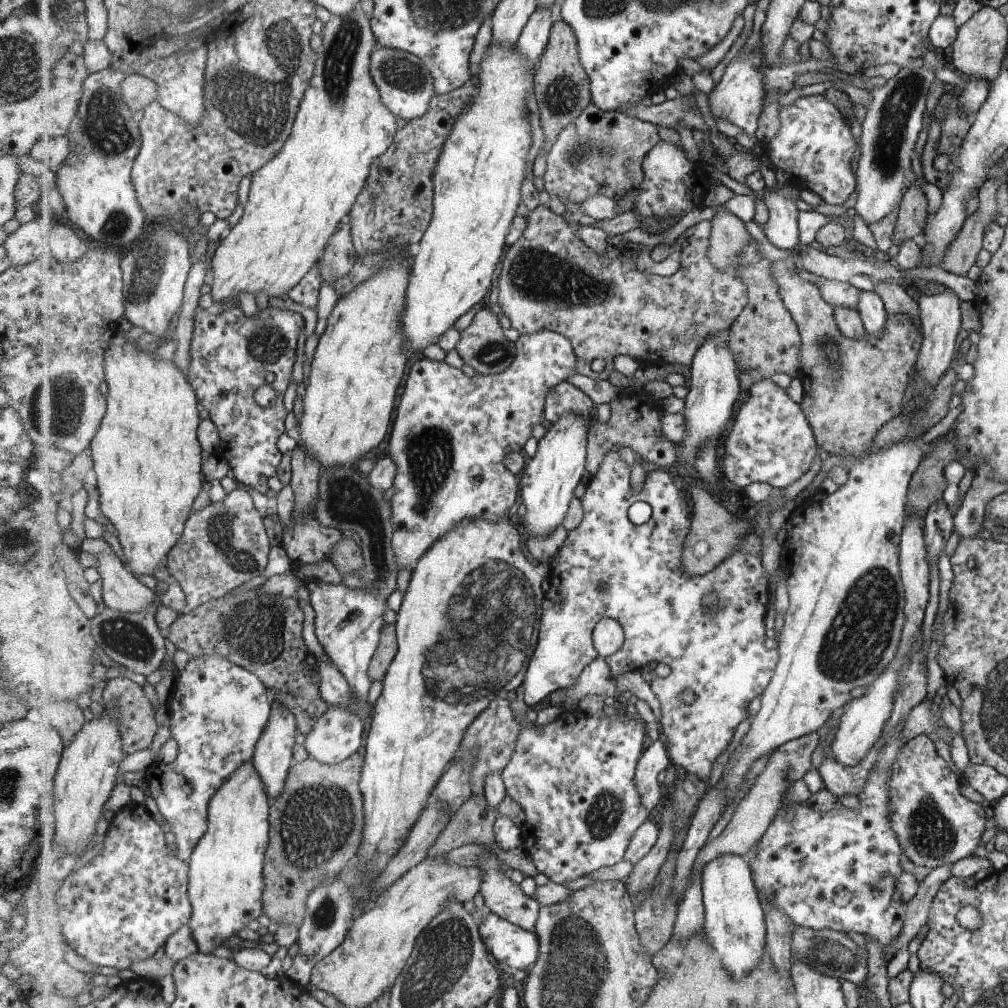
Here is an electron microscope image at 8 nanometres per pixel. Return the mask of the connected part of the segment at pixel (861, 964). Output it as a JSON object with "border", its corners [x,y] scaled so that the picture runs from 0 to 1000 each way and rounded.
{"border":[[[792,919],[787,925],[787,940],[786,946],[791,950],[795,950],[797,954],[801,954],[803,958],[822,966],[822,968],[830,968],[830,970],[840,971],[854,978],[858,975],[860,968],[860,950],[861,945],[858,938],[851,938],[840,929],[840,926],[826,921],[816,921],[816,923],[809,923],[799,919]]]}

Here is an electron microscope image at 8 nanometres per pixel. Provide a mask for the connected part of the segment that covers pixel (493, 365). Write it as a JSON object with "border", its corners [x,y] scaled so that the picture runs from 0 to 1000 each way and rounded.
{"border":[[[484,304],[479,305],[469,319],[459,328],[452,343],[452,349],[461,361],[467,363],[473,370],[488,372],[501,369],[512,356],[513,341],[503,337],[501,327],[495,319],[492,312],[489,312]]]}

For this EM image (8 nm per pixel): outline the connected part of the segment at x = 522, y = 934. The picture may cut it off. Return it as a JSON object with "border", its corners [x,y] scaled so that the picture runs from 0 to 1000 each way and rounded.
{"border":[[[481,904],[477,908],[476,924],[490,950],[507,960],[520,961],[535,952],[538,938],[529,920],[512,918],[495,907]]]}

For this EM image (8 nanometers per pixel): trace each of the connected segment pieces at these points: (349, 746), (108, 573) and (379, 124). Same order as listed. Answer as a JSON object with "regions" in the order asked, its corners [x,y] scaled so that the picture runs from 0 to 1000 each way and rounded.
{"regions":[[[[327,700],[321,710],[311,721],[310,726],[303,731],[302,741],[310,753],[325,759],[333,759],[354,747],[360,740],[360,726],[362,726],[361,714],[352,710],[348,702]]],[[[97,549],[96,566],[102,579],[102,598],[108,604],[123,608],[138,609],[146,605],[154,593],[155,586],[146,583],[136,570],[130,567],[116,550]]],[[[356,8],[350,14],[346,14],[346,16],[329,15],[326,22],[321,26],[320,38],[322,39],[322,44],[320,44],[320,48],[316,52],[309,83],[307,83],[307,87],[303,91],[302,98],[299,99],[294,122],[291,125],[291,131],[287,135],[286,142],[279,147],[279,151],[271,159],[268,159],[258,170],[250,174],[246,199],[241,205],[241,214],[228,228],[227,233],[218,240],[211,252],[210,268],[212,275],[209,292],[211,298],[216,301],[223,301],[223,305],[235,303],[235,296],[237,296],[239,290],[246,290],[251,293],[262,290],[268,295],[269,299],[276,300],[278,294],[285,292],[289,286],[293,286],[305,274],[305,270],[315,263],[315,259],[321,253],[321,248],[325,245],[326,238],[337,225],[337,222],[346,215],[351,202],[355,198],[355,194],[361,189],[368,173],[370,159],[381,154],[386,149],[386,146],[392,140],[393,133],[398,128],[394,116],[380,100],[378,89],[374,87],[373,80],[370,79],[369,54],[374,48],[374,40],[369,27],[369,18],[366,18],[359,8]]]]}

